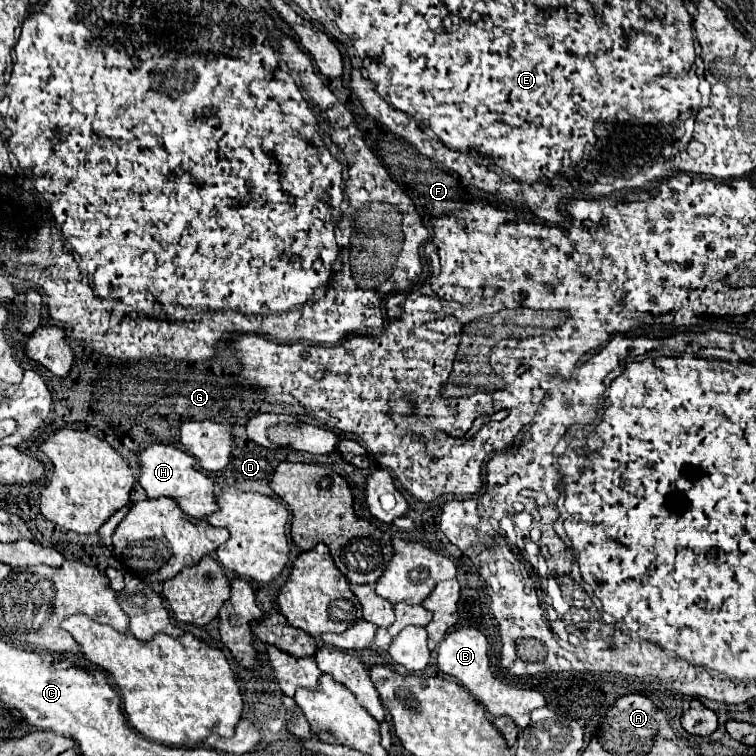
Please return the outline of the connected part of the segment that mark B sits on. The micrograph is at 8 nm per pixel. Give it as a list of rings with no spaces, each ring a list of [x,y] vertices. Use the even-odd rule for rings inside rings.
[[[458,628],[450,632],[442,644],[438,646],[438,668],[460,680],[460,684],[472,694],[472,698],[482,704],[492,716],[510,716],[520,728],[530,724],[530,714],[536,708],[546,706],[546,698],[538,690],[526,690],[526,688],[512,688],[510,684],[500,682],[488,662],[488,638],[478,628]]]

